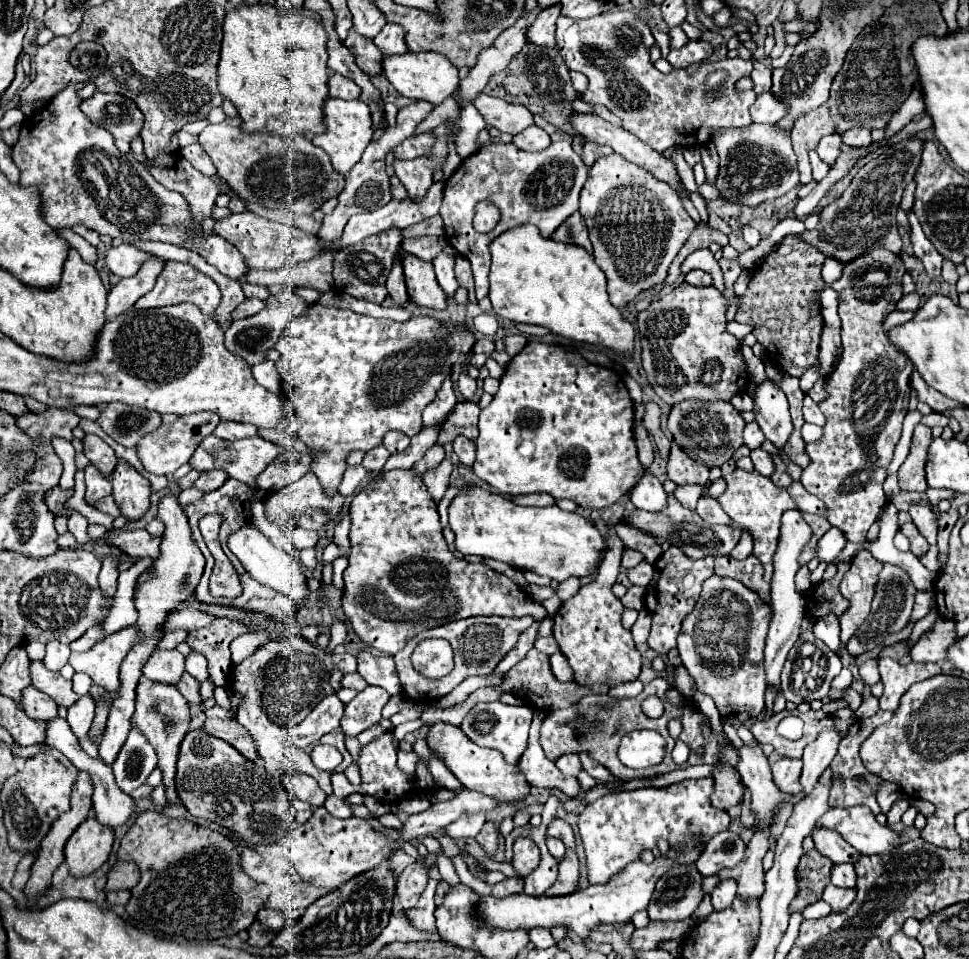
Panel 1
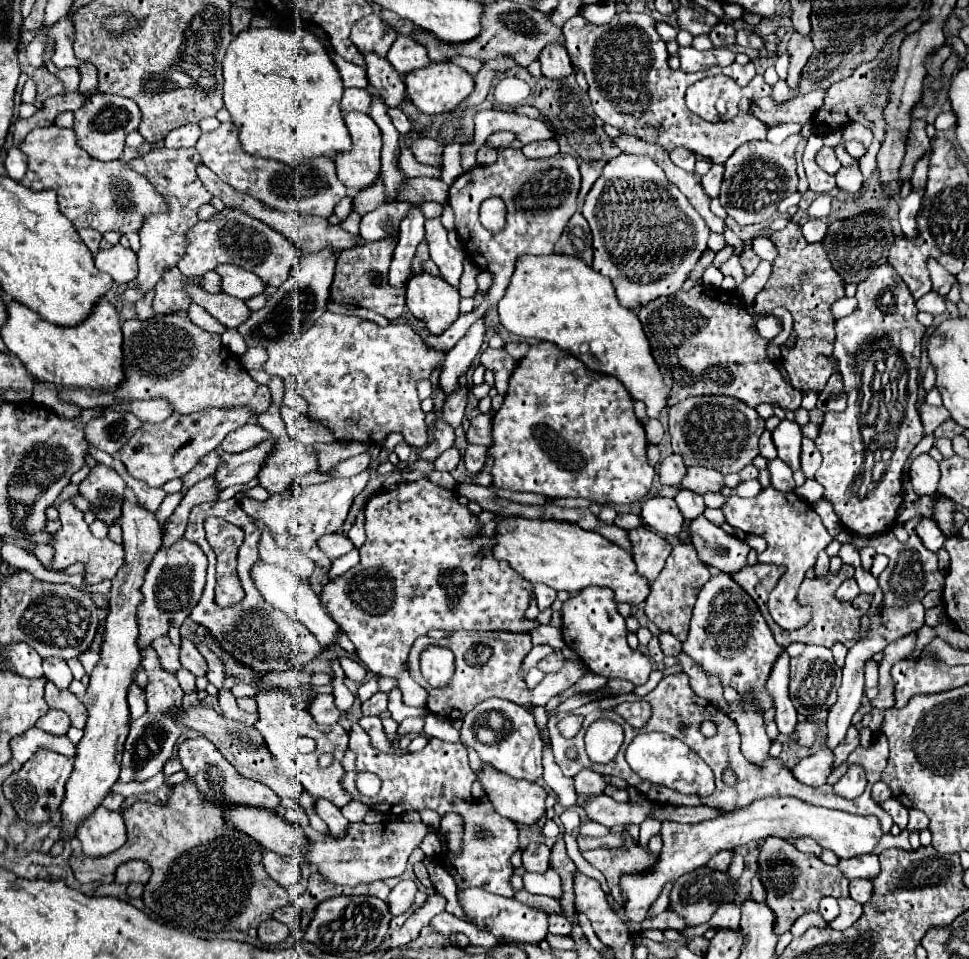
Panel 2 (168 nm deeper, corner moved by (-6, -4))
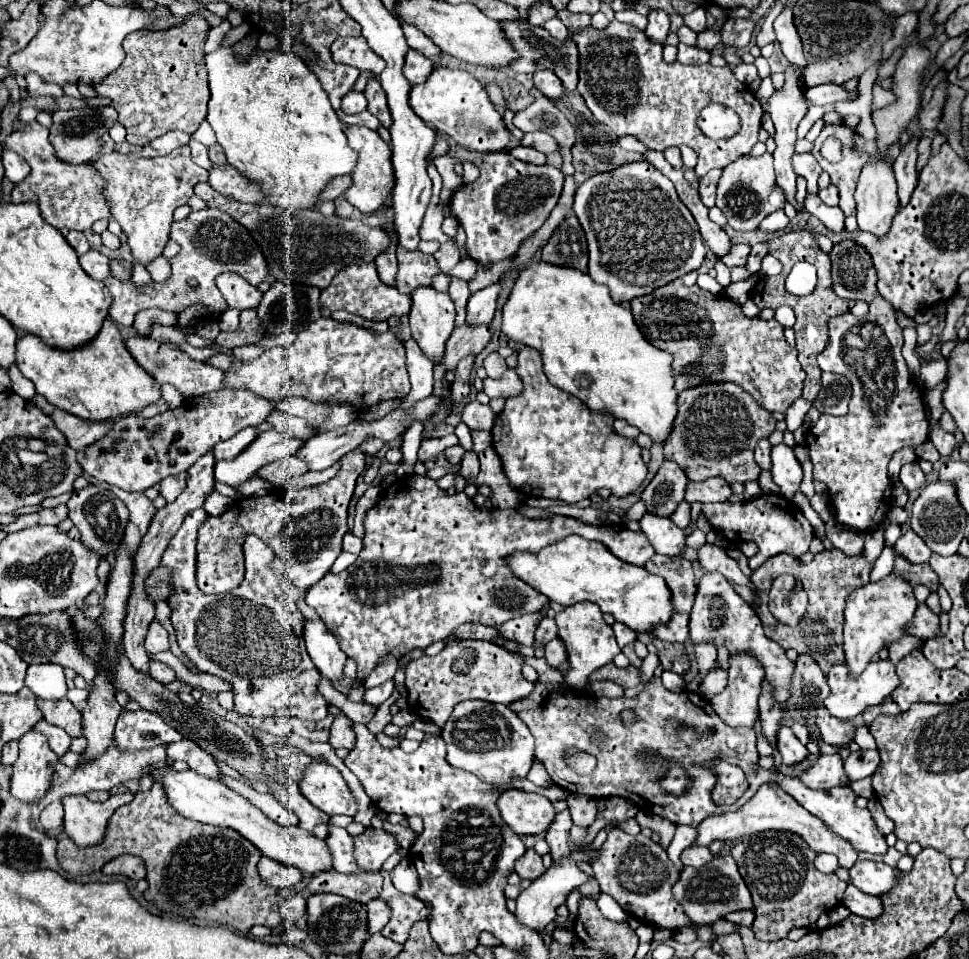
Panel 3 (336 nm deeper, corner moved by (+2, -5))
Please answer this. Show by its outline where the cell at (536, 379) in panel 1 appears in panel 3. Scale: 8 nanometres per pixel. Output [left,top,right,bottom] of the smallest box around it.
[491,346,647,504]

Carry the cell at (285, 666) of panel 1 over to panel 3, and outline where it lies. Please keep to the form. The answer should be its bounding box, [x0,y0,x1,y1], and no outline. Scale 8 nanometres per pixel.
[299,756,357,816]

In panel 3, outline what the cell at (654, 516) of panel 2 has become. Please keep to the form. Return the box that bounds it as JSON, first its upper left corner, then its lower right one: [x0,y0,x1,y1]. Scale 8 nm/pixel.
[639,512,685,556]

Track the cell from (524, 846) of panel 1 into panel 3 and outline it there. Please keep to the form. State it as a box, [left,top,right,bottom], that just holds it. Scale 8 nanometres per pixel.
[515,848,543,880]

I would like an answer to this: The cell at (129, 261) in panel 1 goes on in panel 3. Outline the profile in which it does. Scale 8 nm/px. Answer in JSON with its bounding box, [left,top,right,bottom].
[79,250,111,280]

